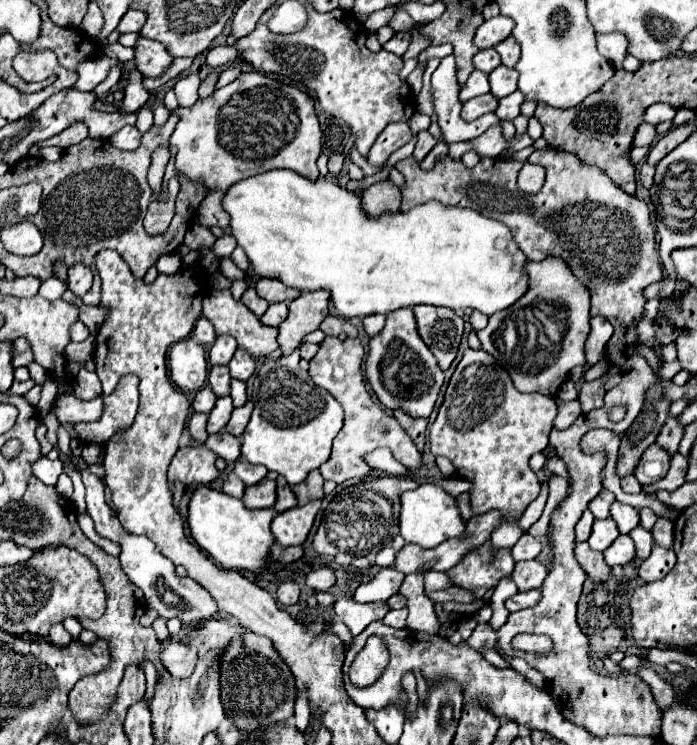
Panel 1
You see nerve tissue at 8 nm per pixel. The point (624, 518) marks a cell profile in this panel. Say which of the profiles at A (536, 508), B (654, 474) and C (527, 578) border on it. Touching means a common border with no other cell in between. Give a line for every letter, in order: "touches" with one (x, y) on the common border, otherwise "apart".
A: apart
B: apart
C: apart

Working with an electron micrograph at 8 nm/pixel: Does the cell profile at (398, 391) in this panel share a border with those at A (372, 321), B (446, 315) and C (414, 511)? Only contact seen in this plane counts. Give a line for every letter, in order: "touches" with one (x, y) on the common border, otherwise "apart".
A: touches (381, 328)
B: touches (423, 341)
C: apart

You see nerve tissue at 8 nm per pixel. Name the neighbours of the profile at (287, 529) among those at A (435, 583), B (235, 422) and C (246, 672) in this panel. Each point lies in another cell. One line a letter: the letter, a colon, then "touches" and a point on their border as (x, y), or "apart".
A: apart
B: apart
C: apart

